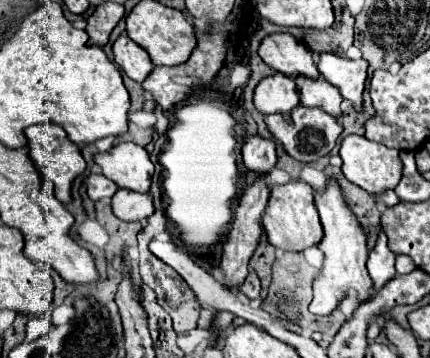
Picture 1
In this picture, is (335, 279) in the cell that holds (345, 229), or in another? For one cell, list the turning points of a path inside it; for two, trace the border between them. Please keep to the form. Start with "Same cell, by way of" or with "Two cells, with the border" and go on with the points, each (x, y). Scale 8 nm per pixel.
Same cell, by way of (337, 254)

